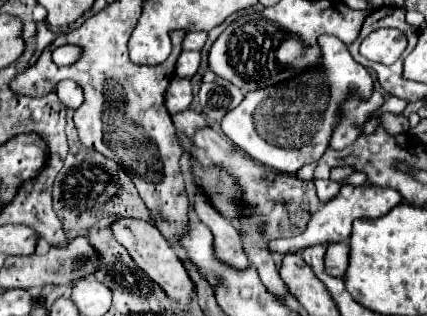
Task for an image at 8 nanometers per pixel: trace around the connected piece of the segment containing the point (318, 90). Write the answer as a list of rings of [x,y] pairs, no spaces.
[[[321,36],[319,46],[323,50],[323,64],[319,70],[313,70],[313,84],[295,80],[249,92],[245,100],[221,120],[223,134],[263,166],[295,174],[303,164],[317,162],[327,150],[333,126],[339,122],[339,104],[349,92],[357,92],[363,98],[371,96],[371,74],[351,58],[339,38]]]

